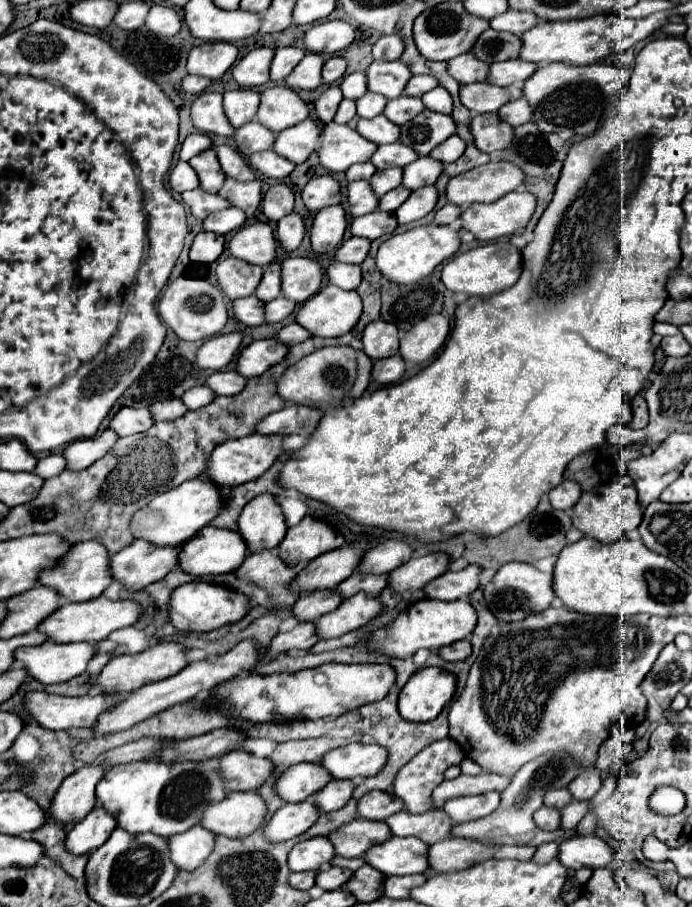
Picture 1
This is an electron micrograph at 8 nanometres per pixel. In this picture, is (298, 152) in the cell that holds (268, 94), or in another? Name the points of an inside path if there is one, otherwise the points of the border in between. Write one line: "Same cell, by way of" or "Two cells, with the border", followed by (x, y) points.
Two cells, with the border (276, 134), (279, 134), (281, 131), (287, 130), (289, 127), (294, 127), (296, 124), (302, 123), (305, 119), (307, 119), (307, 117), (310, 117)

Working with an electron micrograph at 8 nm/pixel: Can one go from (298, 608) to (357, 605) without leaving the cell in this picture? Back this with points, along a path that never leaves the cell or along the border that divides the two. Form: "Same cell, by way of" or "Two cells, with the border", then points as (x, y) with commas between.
Two cells, with the border (316, 622), (316, 620), (319, 619), (319, 617), (322, 617), (326, 614), (330, 614), (331, 611), (337, 609), (337, 607), (341, 605), (344, 599)

